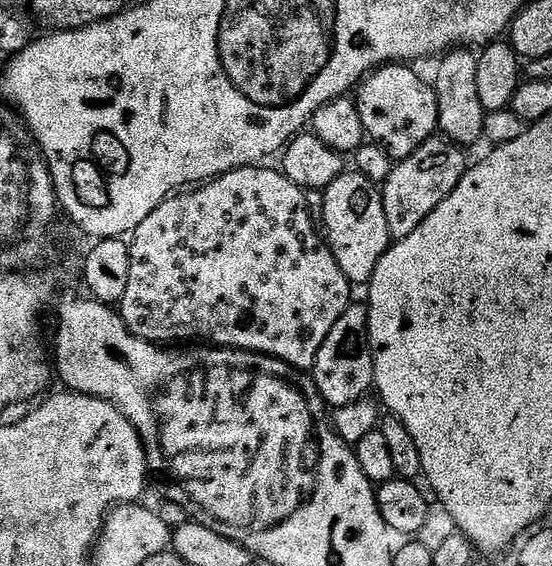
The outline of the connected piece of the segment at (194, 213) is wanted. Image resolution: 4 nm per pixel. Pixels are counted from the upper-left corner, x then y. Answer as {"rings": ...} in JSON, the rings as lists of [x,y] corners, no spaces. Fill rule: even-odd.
{"rings":[[[265,165],[241,166],[239,170],[229,170],[189,192],[178,192],[161,202],[154,211],[140,224],[129,239],[130,259],[132,268],[128,268],[128,288],[120,303],[120,313],[124,324],[137,338],[159,344],[186,344],[189,338],[203,338],[203,343],[213,344],[218,348],[232,350],[251,350],[257,354],[267,354],[282,362],[294,366],[297,370],[310,372],[317,360],[317,353],[332,330],[336,320],[352,304],[350,290],[351,282],[340,272],[340,264],[336,264],[336,256],[330,251],[323,235],[312,226],[308,208],[305,204],[305,190],[288,180],[281,169],[265,170]]]}

